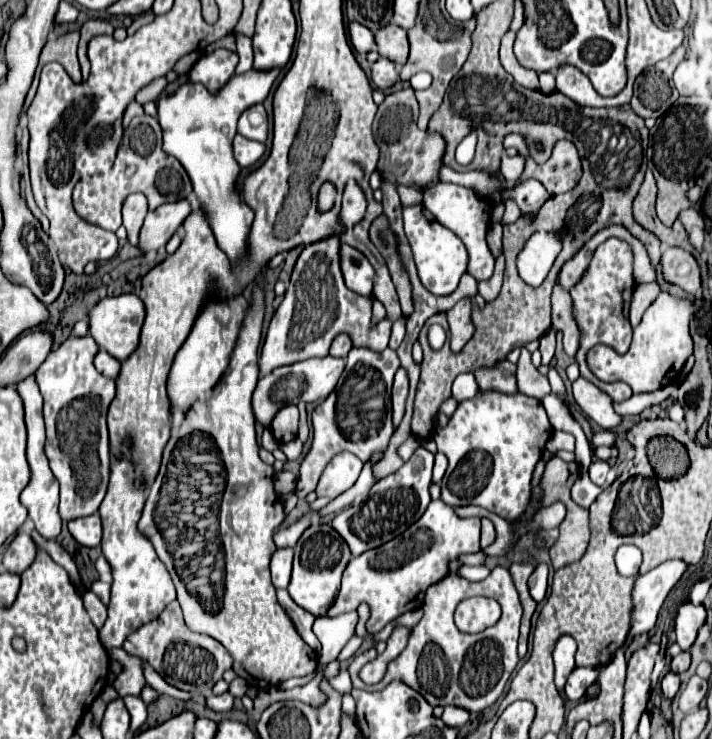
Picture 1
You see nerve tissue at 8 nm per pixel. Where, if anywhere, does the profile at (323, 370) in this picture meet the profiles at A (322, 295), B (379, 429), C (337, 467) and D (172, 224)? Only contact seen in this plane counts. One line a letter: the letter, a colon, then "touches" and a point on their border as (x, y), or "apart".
A: touches (293, 362)
B: touches (336, 384)
C: apart
D: apart

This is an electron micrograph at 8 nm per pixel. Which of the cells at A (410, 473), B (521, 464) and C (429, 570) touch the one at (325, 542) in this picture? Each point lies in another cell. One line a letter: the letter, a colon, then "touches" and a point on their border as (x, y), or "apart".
A: touches (345, 542)
B: apart
C: touches (340, 586)

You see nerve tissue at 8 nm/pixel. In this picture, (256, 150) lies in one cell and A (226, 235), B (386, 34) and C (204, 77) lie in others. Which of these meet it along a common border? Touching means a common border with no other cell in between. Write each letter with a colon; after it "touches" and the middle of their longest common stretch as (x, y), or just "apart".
A: touches (233, 153)
B: apart
C: apart

